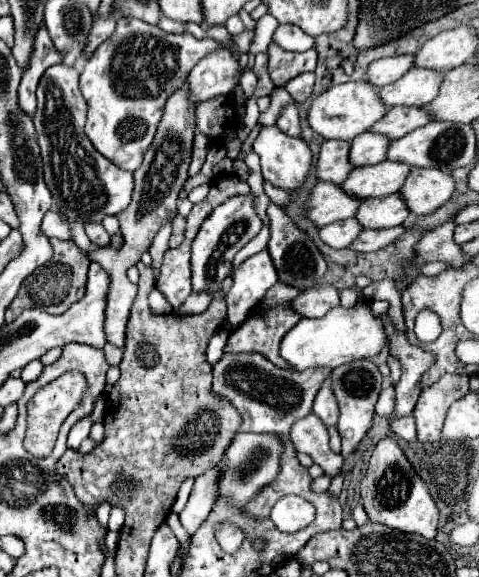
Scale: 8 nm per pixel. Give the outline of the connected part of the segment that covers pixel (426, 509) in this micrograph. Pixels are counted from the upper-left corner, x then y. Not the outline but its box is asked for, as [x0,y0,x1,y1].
[360,436,438,538]

